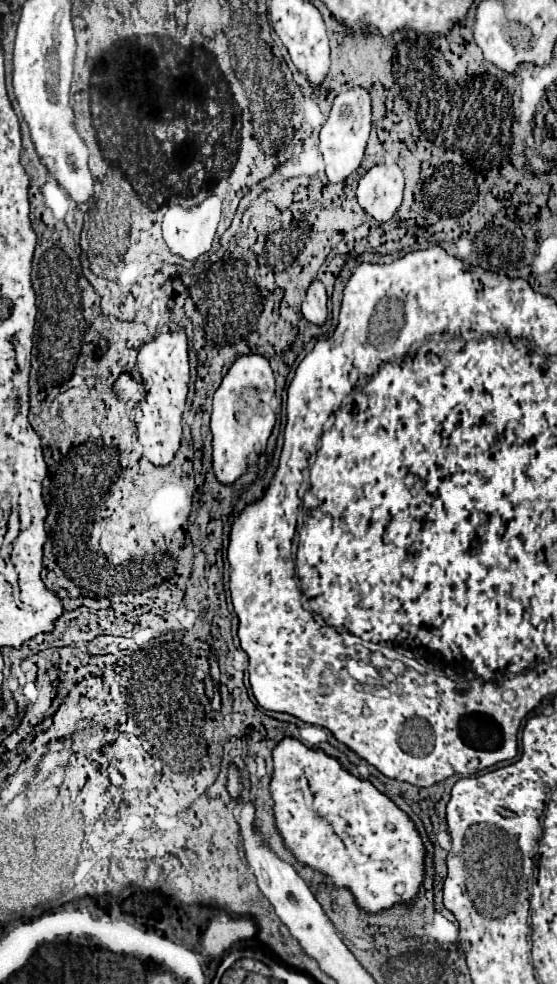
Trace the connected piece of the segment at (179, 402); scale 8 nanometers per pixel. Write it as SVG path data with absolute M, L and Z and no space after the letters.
M185 332L159 334L153 342L145 344L137 356L137 372L145 386L145 400L139 402L141 418L137 420L137 438L143 444L145 456L157 464L169 464L181 442L181 414L187 398L189 382L189 354Z

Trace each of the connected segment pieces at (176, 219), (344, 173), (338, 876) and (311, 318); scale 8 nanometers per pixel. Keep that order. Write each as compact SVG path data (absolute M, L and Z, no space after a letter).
M209 196L203 204L191 208L191 210L187 210L179 204L171 204L163 218L163 240L169 248L169 252L187 262L195 262L197 258L205 256L213 246L219 218L221 218L221 202L215 196Z
M353 88L339 94L333 102L327 122L321 128L321 142L319 142L325 162L325 172L331 184L345 182L345 178L357 172L365 154L369 132L371 132L371 96L367 88Z
M285 736L283 740L277 742L277 746L273 748L273 762L275 762L275 770L273 770L273 778L269 782L269 790L271 790L271 798L273 798L273 814L275 814L275 828L277 832L281 834L283 838L283 844L293 852L293 856L297 858L297 862L305 864L305 866L311 866L313 870L325 874L333 886L337 888L347 888L353 896L355 896L355 902L359 908L363 908L365 912L369 914L377 914L377 912L383 912L383 910L391 910L393 906L399 906L399 904L405 904L405 906L411 906L417 896L419 896L419 888L423 886L423 880L425 880L425 844L419 836L419 830L415 826L415 822L409 818L409 814L405 814L389 796L385 796L383 792L379 792L369 780L363 780L355 774L351 774L349 770L343 768L341 760L339 758L333 758L329 756L327 752L323 752L321 748L311 748L307 744L303 744L301 740L297 738L291 738L291 736Z
M313 282L307 290L307 296L305 296L305 302L303 302L303 316L307 322L311 324L317 324L317 326L323 326L327 322L327 292L325 292L325 286L321 282Z

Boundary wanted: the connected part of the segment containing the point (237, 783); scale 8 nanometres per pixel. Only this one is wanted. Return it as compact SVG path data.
M231 766L231 770L229 770L229 784L227 784L227 788L229 788L229 794L233 798L237 798L239 790L241 790L241 774L237 772L235 766Z

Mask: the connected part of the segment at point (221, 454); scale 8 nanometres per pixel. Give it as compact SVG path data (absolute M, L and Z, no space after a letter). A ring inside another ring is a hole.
M259 354L241 356L229 368L213 396L213 472L221 484L233 484L247 474L251 458L259 458L267 448L267 438L275 426L275 412L269 402L275 394L275 378L269 362Z

